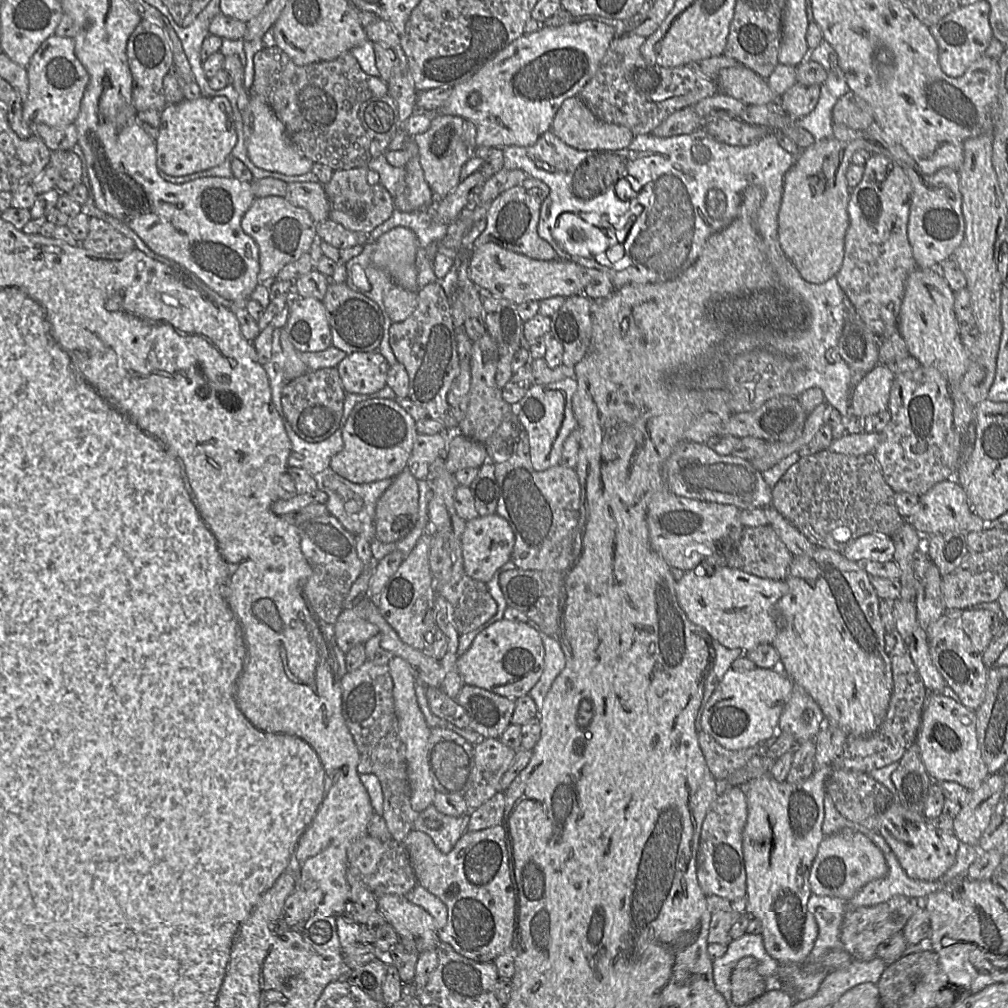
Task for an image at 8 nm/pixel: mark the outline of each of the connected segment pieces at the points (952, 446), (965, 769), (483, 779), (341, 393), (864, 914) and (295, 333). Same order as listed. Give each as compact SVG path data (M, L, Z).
M920 365L914 371L895 375L888 410L890 421L879 433L880 442L873 452L887 484L895 493L906 492L919 497L939 482L954 476L962 448L962 436L953 421L953 401L945 377L935 368Z
M941 693L930 694L916 740L926 771L934 782L957 782L972 792L991 775L978 743L976 710Z
M487 738L475 744L475 766L471 785L464 794L469 810L474 810L501 792L500 781L511 766L516 750L504 745L499 738Z
M337 368L309 370L285 383L281 392L283 413L293 431L308 442L320 442L339 428L346 391Z
M895 896L887 902L869 907L858 907L845 914L840 927L843 949L853 960L868 961L875 958L878 946L899 931L909 918L924 906L924 900L905 896Z
M292 297L284 329L290 342L300 352L319 352L332 346L327 313L318 299Z

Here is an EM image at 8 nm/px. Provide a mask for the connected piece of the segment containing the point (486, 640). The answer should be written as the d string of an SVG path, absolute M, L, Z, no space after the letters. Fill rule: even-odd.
M501 619L483 629L473 640L467 651L458 657L457 669L467 685L477 686L500 696L516 700L528 695L539 681L544 670L545 649L538 631L529 623Z

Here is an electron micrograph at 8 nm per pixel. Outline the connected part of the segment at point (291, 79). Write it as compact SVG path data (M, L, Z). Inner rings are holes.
M265 46L253 57L253 82L247 91L250 97L262 97L284 124L289 142L314 164L330 167L334 171L367 166L372 160L369 140L359 118L360 106L371 99L388 93L388 83L379 76L366 74L351 52L330 60L305 66L296 65L276 46Z

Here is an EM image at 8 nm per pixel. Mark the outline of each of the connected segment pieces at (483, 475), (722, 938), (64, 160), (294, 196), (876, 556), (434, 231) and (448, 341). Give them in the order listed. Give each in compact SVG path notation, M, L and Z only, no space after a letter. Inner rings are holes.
M486 462L479 467L477 477L469 485L479 516L495 513L499 488L495 477L495 464Z
M709 895L706 896L706 902L711 917L708 943L728 945L733 941L730 930L738 920L739 915L733 910L732 902L725 898Z
M72 150L51 151L49 166L54 167L58 171L55 188L61 194L69 193L76 184L81 182L81 159Z
M319 182L288 183L284 198L292 205L307 210L316 224L329 217L329 200L323 184Z
M879 533L865 534L850 543L842 554L851 561L870 560L886 562L893 560L895 545L892 537Z
M395 209L390 218L368 233L369 242L374 242L382 234L397 226L411 229L422 247L436 243L438 252L447 257L455 259L458 255L459 251L442 245L442 240L447 234L447 224L435 222L426 211L403 212Z
M439 279L419 288L416 294L418 304L412 315L402 322L393 322L389 327L389 343L397 362L402 364L408 373L409 392L407 397L423 407L427 412L427 417L440 421L448 430L456 432L460 421L456 420L452 408L447 402L447 394L453 381L460 373L460 359L451 303L444 288L439 283Z

